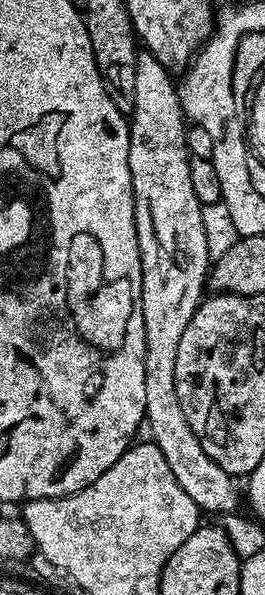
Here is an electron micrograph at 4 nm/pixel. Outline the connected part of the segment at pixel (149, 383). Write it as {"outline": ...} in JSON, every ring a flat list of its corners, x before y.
{"outline":[[144,50,138,51,137,61,135,62,135,106,133,107,131,119,129,120,129,165,131,166,131,182,133,183,133,213,135,214,135,230,137,231,137,245,139,246,139,254,141,255,141,305,143,306,143,326,145,327,145,373,143,374,143,387,145,393,147,394,147,406,145,407,144,423,147,425,147,428,149,424,149,432,151,435,153,435,150,436,151,443,153,443,155,446,159,446,159,450,163,450,163,458,167,458,167,466,171,466,171,474,175,474,175,482,179,482,179,486,183,486,183,490,191,498,191,502,195,502,198,506,198,509,200,509,202,513,229,512,225,514,233,514,236,513,233,511,235,511,237,508,237,488,235,485,233,485,236,484,234,477,230,476,228,472,222,470,222,468,217,465,217,463,212,458,210,458,208,454,205,453,203,446,199,442,199,438,195,438,195,430,191,430,191,422,187,422,187,414,183,414,183,406,179,406,179,394,175,390,175,357,179,355,179,338,183,338,183,330,187,330,187,322,191,322,191,318,195,314,195,310,201,304,203,293,207,288,207,277,211,267,211,261,208,256,206,235,204,234,203,228,203,214,201,213,202,204,199,202,199,198,195,198,195,190,191,186,191,166,189,165,191,157,189,155,189,147,185,141,187,121,185,119,185,112,181,108,181,94,178,85,175,83,175,80,172,80,172,78,169,76,172,76,170,69,166,68,165,65,160,64,153,55]]}

